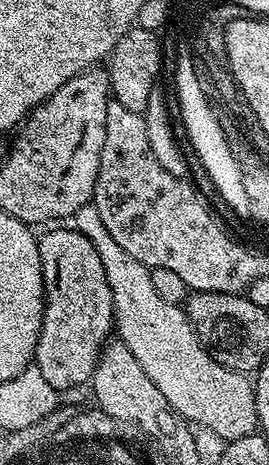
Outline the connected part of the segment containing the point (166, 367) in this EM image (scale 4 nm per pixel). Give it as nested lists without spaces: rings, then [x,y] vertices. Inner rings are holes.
[[[90,203],[83,205],[74,218],[74,228],[98,251],[98,259],[102,259],[102,267],[106,267],[106,283],[110,283],[112,306],[116,312],[115,332],[130,351],[134,351],[134,359],[142,363],[142,371],[154,379],[154,387],[166,395],[166,401],[175,412],[182,409],[191,417],[208,421],[213,429],[225,435],[225,441],[241,438],[241,433],[251,429],[253,417],[252,395],[248,385],[240,377],[232,373],[224,373],[204,356],[196,346],[194,327],[188,322],[188,316],[179,304],[167,301],[156,290],[153,270],[147,265],[138,263],[134,255],[122,251],[118,243],[114,243],[110,231],[102,227],[102,218]]]

